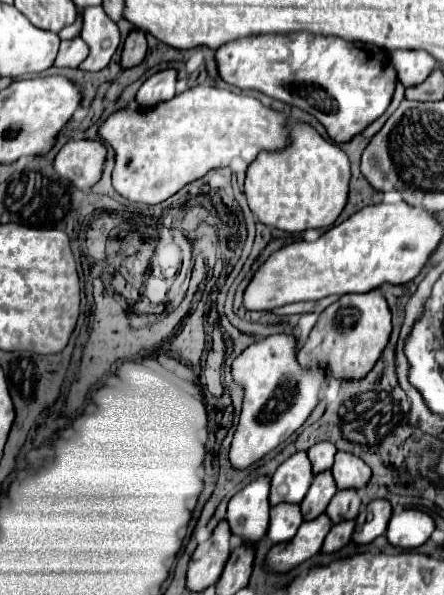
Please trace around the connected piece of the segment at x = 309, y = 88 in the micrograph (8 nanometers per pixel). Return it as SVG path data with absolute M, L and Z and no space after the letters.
M293 31L291 35L251 35L237 39L215 49L215 63L219 77L239 89L255 89L267 97L295 105L313 115L325 129L331 141L337 145L361 135L377 117L385 113L393 99L397 85L397 71L381 47L351 43L333 35L313 35L309 31Z

